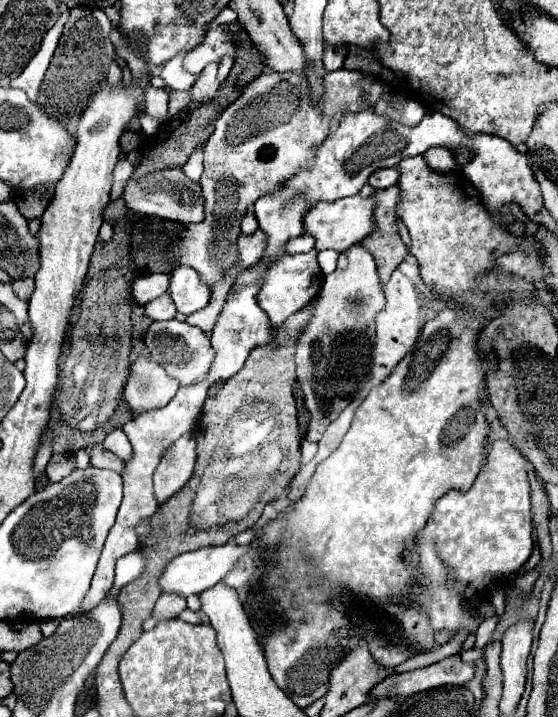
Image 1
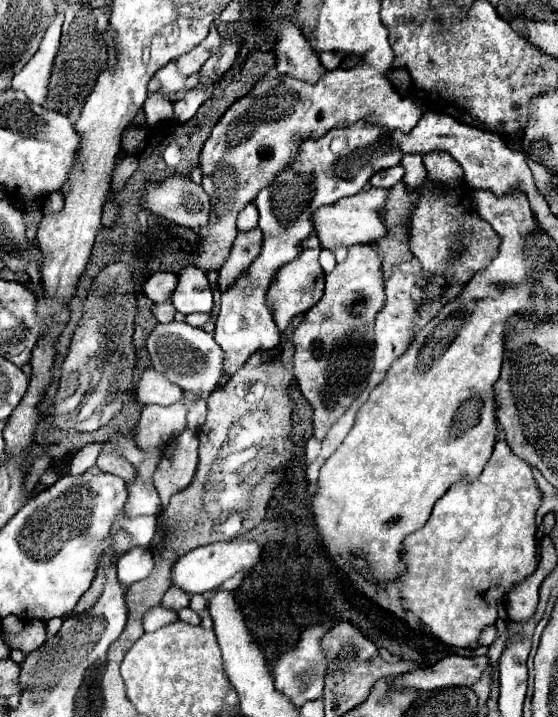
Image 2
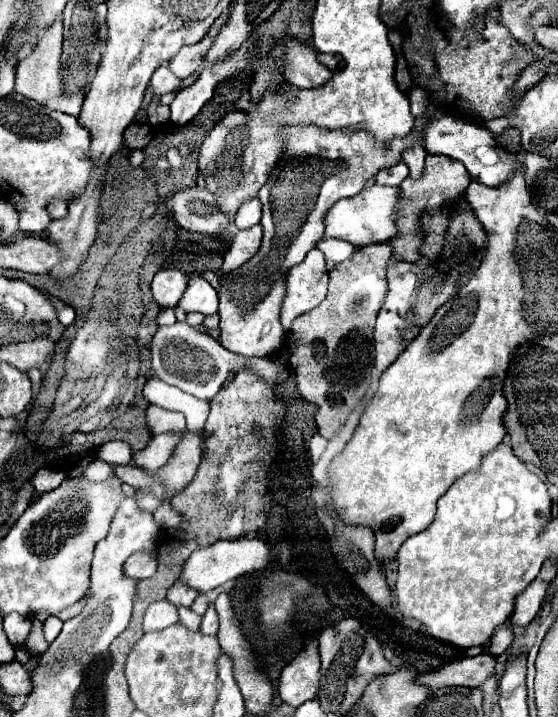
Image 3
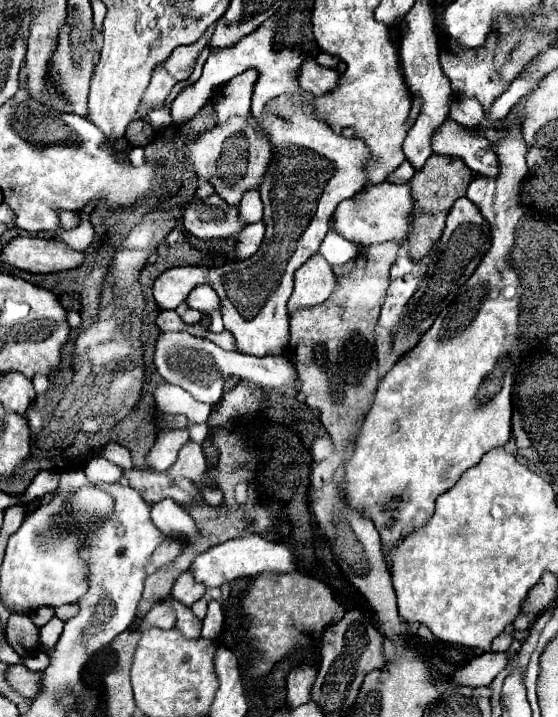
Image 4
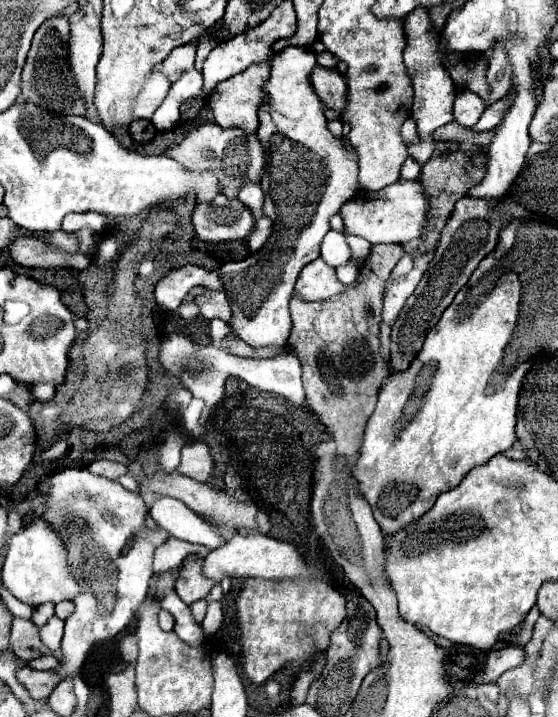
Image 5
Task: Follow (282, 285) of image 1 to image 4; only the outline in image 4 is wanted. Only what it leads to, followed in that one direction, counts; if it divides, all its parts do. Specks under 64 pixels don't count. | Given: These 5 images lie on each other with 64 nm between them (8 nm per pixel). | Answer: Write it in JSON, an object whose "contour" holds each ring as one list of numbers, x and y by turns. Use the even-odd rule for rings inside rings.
{"contour":[[314,254,304,266,300,266,296,270,294,282,294,292,288,300,290,312,322,304,336,288,332,266,322,258,322,254]]}

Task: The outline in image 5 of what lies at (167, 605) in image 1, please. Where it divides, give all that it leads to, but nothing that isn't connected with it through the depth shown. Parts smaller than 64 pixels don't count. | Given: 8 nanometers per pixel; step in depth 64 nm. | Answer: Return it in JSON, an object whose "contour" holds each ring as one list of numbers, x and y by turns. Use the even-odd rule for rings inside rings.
{"contour":[[188,556,180,568,180,574,176,578,176,592,186,602,192,604,196,600,202,600,212,590,212,580,208,580,202,572,202,558,200,556]]}

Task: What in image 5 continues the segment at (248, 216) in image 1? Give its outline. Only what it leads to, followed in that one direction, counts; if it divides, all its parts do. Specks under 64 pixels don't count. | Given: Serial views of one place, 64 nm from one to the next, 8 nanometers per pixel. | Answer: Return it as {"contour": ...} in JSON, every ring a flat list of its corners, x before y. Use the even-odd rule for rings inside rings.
{"contour":[[260,180,256,182,250,182,250,184,244,184,238,192,238,198,250,206,252,214,256,218,262,216,262,202,264,202,264,192,262,192,262,186,260,186]]}

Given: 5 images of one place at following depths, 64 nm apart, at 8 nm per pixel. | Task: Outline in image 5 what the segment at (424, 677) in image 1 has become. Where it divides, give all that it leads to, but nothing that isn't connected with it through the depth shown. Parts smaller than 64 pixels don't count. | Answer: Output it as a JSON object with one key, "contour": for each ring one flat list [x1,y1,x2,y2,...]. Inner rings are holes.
{"contour":[[506,646,502,650,492,650,492,652,488,652,482,668,474,674,474,682,476,684,496,682,506,670,516,668,522,662,524,662,524,648]]}

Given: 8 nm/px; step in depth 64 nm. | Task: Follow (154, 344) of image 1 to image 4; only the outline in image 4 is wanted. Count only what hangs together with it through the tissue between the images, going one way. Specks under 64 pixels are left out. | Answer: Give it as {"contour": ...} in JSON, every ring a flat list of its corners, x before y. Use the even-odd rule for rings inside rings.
{"contour":[[162,332,156,344,156,356,154,364,160,372,160,376,168,384,182,386,188,390,196,400,204,404,218,404,224,394,224,382,230,376,238,376,242,380,248,380,252,384,258,384,262,388,270,390,282,390,298,394,298,372,288,356,248,356,240,352,228,352,222,350,218,344,214,344,208,338,196,338,190,332]]}

